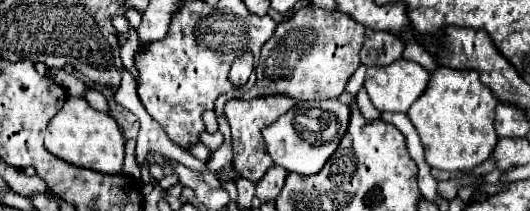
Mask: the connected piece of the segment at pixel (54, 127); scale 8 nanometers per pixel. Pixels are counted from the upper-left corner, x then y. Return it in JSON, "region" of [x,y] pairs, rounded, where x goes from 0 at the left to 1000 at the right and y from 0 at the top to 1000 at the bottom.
{"region":[[[126,464],[119,512],[96,559],[85,616],[85,701],[100,739],[153,796],[187,806],[194,825],[232,815],[236,654],[221,578],[206,540],[175,521],[160,464]]]}

